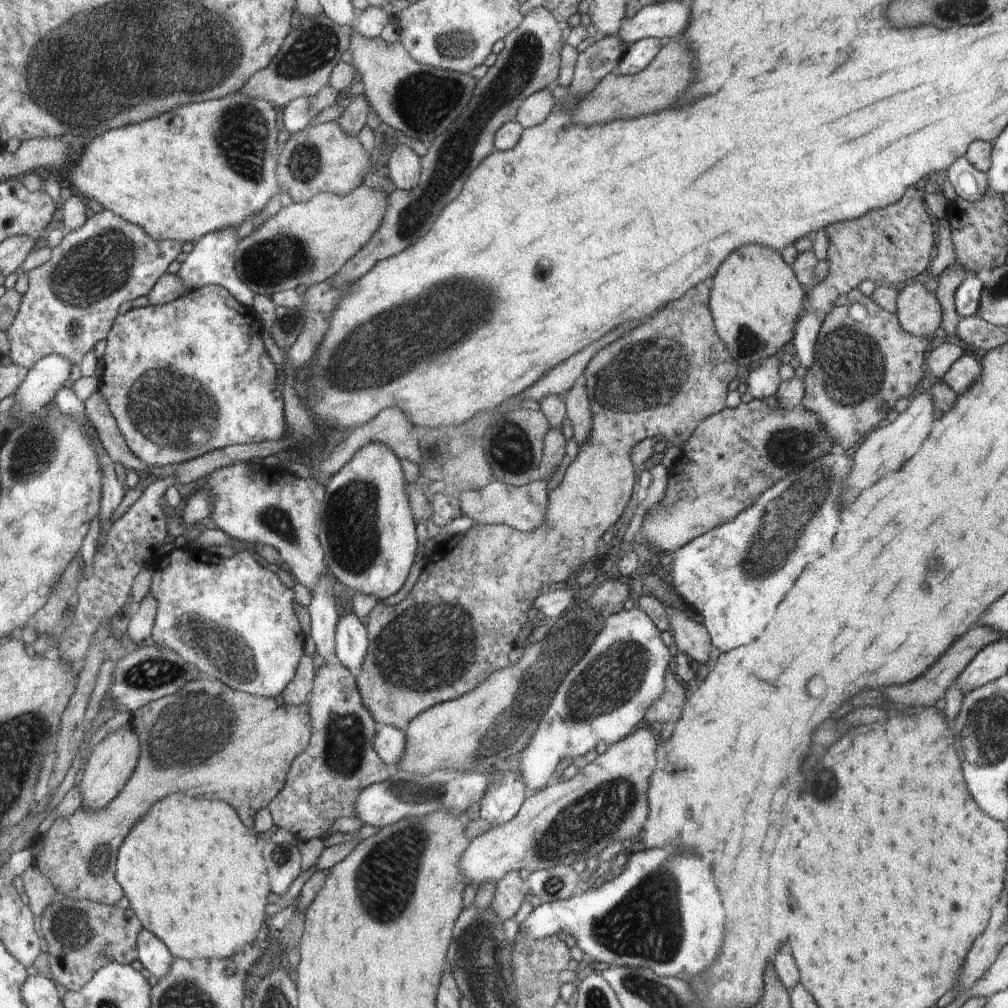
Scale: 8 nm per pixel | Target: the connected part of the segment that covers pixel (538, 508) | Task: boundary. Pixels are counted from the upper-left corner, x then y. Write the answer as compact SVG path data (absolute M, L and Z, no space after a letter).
M543 476L519 487L510 486L502 480L494 480L480 490L462 491L457 496L461 514L472 518L475 523L508 525L522 532L534 530L544 522L547 488L551 478L552 476Z

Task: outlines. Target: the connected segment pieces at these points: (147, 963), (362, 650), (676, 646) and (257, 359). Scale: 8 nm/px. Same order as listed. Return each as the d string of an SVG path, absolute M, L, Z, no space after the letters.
M144 928L139 932L138 951L140 962L156 978L162 979L170 970L173 956L167 944Z
M349 608L344 609L339 617L334 646L334 658L348 670L357 673L370 646L370 635L365 621L360 620Z
M667 607L669 616L669 631L673 635L673 650L690 655L696 662L707 662L712 650L711 638L703 625L690 619L678 608Z
M206 285L190 290L177 298L174 302L163 305L147 305L145 307L132 308L126 314L118 314L115 324L106 338L106 348L102 356L103 368L100 376L101 395L105 398L111 415L115 418L118 428L124 435L128 448L141 458L150 467L173 465L206 455L210 451L218 451L232 445L283 442L290 435L290 428L284 422L284 404L282 404L282 386L276 382L276 366L268 358L264 346L262 346L262 320L252 308L248 308L231 295L228 289L220 285Z

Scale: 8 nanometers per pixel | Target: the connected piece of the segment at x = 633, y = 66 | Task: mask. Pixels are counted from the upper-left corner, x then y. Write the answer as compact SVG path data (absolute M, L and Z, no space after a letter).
M646 37L630 43L618 63L618 74L633 75L643 71L654 62L656 55L662 50L660 39Z

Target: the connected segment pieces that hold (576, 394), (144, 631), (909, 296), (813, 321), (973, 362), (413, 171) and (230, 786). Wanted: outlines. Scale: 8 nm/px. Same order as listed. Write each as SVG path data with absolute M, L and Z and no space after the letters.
M576 383L563 397L567 417L570 418L572 428L574 428L573 438L580 446L586 438L589 438L592 426L592 412L587 390L584 385Z
M153 594L137 598L126 632L132 642L140 645L150 641L156 613L157 602Z
M925 280L921 282L906 285L898 291L898 310L895 315L904 330L915 337L928 337L928 334L934 334L942 322L942 309L934 292L926 290Z
M809 310L808 314L800 319L796 327L795 339L791 346L791 352L796 353L800 365L807 368L812 366L814 358L814 347L816 346L816 339L820 332L824 314L822 312Z
M962 355L942 377L957 395L966 392L982 378L983 360L980 356Z
M410 143L398 145L389 158L389 175L397 190L412 191L422 178L422 158L415 154Z
M204 674L191 680L174 695L152 701L152 704L137 708L130 714L130 723L139 732L140 754L138 766L126 786L102 810L91 811L81 806L69 817L58 817L50 830L40 836L40 852L33 864L54 883L57 892L74 900L86 899L112 906L118 904L125 893L115 877L119 848L150 808L170 795L180 793L202 798L204 794L204 798L224 800L232 804L232 808L240 814L240 820L254 831L256 814L266 809L282 790L291 764L310 746L311 740L308 701L301 705L278 704L275 697L251 695Z

